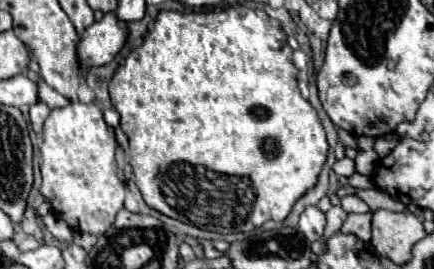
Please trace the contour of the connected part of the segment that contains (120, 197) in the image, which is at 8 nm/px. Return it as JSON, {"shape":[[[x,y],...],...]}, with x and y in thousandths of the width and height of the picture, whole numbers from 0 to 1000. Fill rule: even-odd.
{"shape":[[[164,379],[145,401],[118,409],[99,468],[94,543],[94,721],[118,758],[122,788],[150,818],[168,855],[242,870],[265,796],[283,773],[288,691],[270,662],[265,602],[265,498],[237,446],[224,387]]]}

